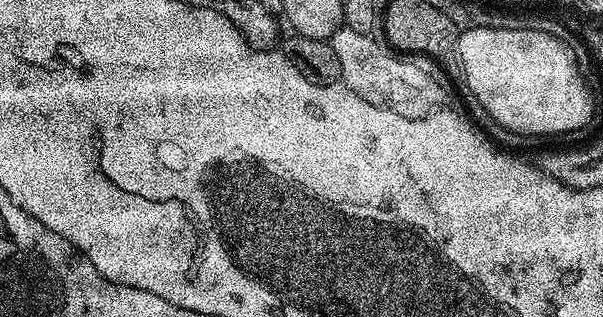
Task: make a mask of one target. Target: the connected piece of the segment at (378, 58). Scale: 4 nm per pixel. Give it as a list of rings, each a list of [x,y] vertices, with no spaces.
[[[346,26],[338,28],[332,34],[329,42],[333,46],[333,54],[337,54],[337,62],[341,62],[342,87],[357,94],[357,98],[378,108],[393,110],[393,114],[401,114],[405,118],[413,118],[414,120],[422,120],[430,112],[444,107],[443,99],[447,96],[447,84],[443,81],[444,69],[428,56],[400,54],[388,47],[382,39],[357,34]]]

